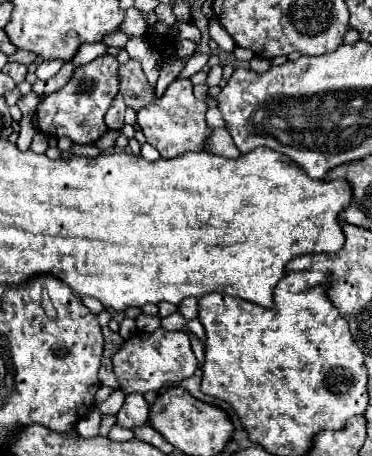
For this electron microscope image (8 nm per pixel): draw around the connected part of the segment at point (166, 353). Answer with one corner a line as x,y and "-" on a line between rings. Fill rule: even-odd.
157,328
155,332
137,332
139,336
131,336
123,342
123,346
113,356
113,370
121,382
121,390
125,394
131,392
157,392
165,384
175,384
185,378
191,378
199,366
189,338
185,332
169,332

